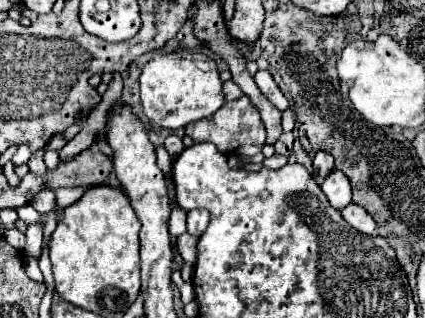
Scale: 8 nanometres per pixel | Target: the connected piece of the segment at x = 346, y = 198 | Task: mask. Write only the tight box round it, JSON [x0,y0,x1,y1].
[322,170,352,210]

